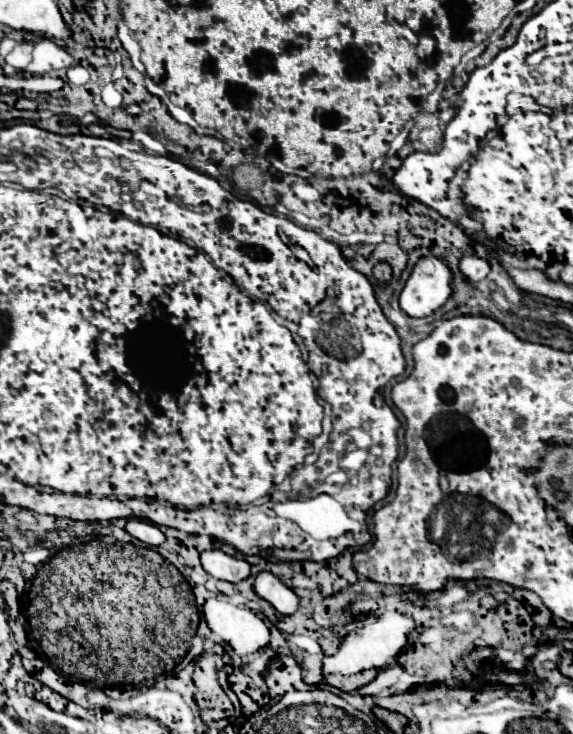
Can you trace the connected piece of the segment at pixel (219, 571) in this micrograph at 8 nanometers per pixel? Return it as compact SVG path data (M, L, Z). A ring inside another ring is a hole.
M207 550L201 554L201 564L203 568L219 578L219 580L227 580L227 582L241 582L251 574L251 564L235 558L231 554L225 554L221 550Z

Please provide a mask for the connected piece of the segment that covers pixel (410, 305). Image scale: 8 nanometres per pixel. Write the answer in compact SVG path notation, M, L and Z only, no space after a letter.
M435 256L421 258L399 294L401 310L411 318L423 318L439 310L451 296L451 270Z

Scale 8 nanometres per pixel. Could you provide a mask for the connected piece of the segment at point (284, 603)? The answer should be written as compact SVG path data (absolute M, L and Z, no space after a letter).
M261 572L257 576L255 590L259 596L269 600L281 614L293 614L299 608L299 596L295 594L295 590L291 590L283 582L283 578L273 572Z

